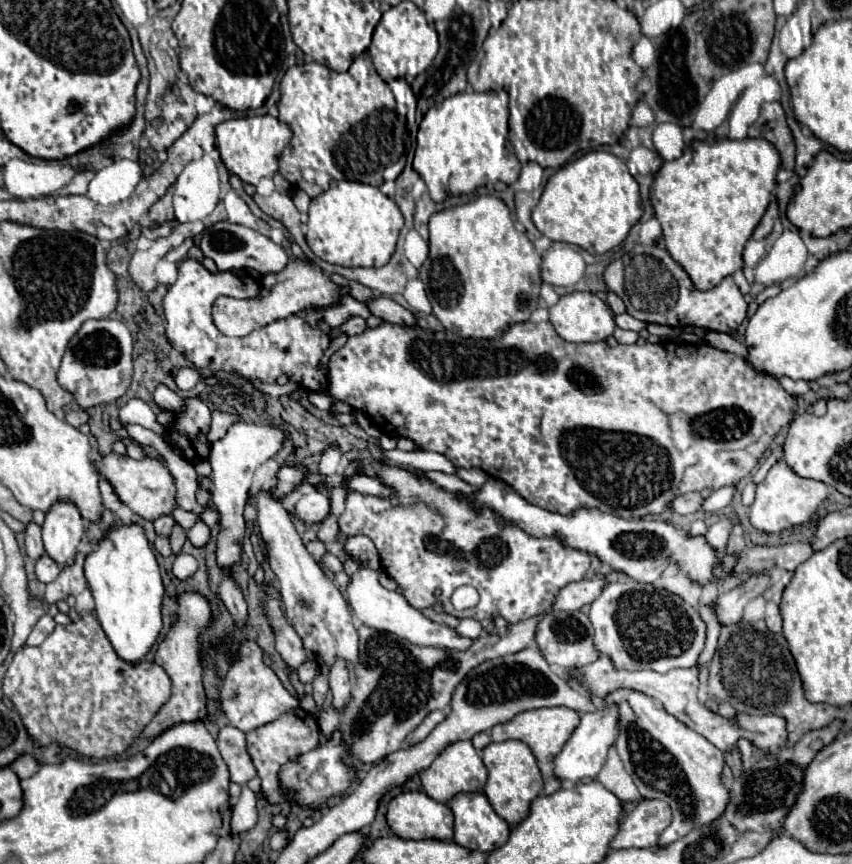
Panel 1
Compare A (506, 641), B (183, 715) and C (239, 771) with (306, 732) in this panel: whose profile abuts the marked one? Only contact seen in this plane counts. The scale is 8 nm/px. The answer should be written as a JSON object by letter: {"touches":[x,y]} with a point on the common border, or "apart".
{"A":{"touches":[317,724]},"B":"apart","C":{"touches":[249,755]}}

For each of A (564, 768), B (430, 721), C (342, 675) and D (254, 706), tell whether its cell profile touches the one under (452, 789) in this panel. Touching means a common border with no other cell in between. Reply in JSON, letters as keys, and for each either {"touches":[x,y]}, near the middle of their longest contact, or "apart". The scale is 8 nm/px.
{"A":"apart","B":"apart","C":"apart","D":"apart"}

